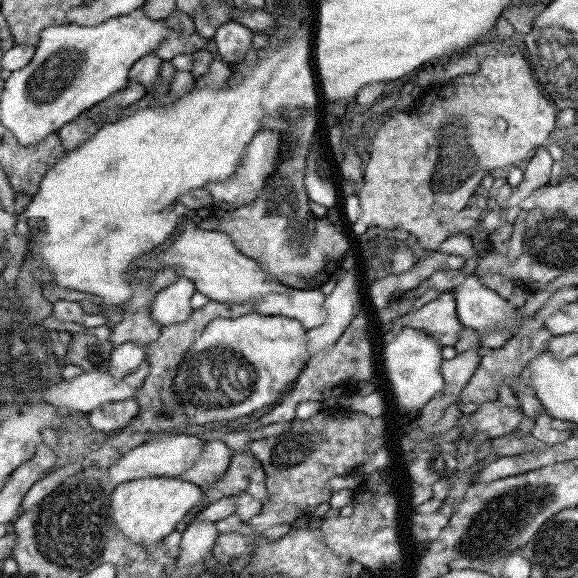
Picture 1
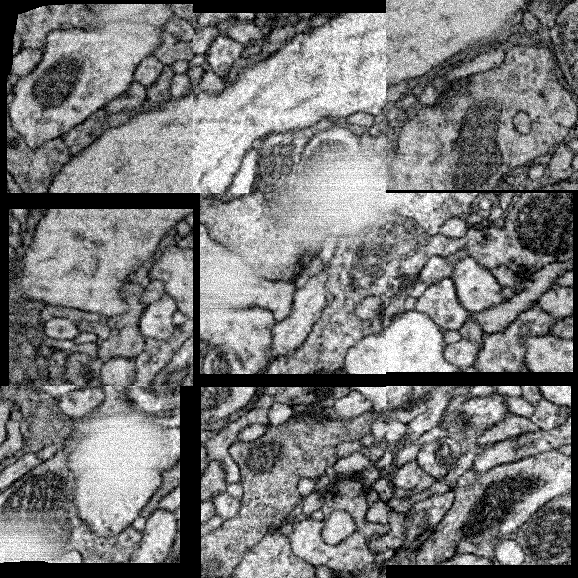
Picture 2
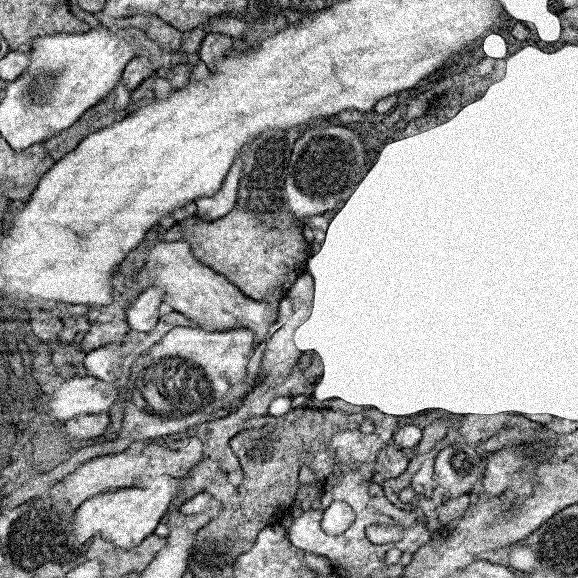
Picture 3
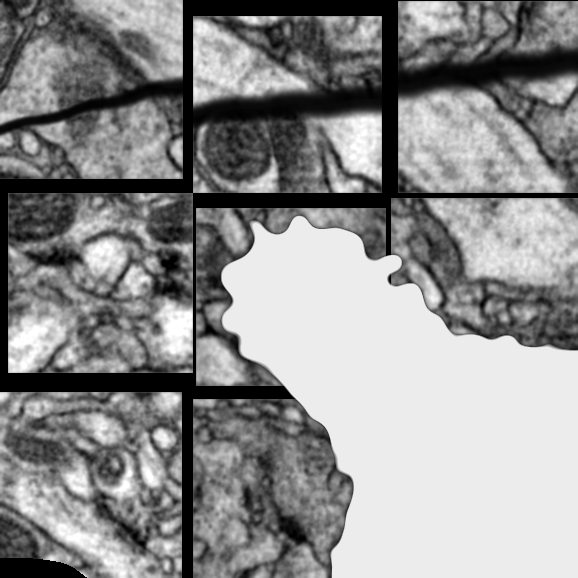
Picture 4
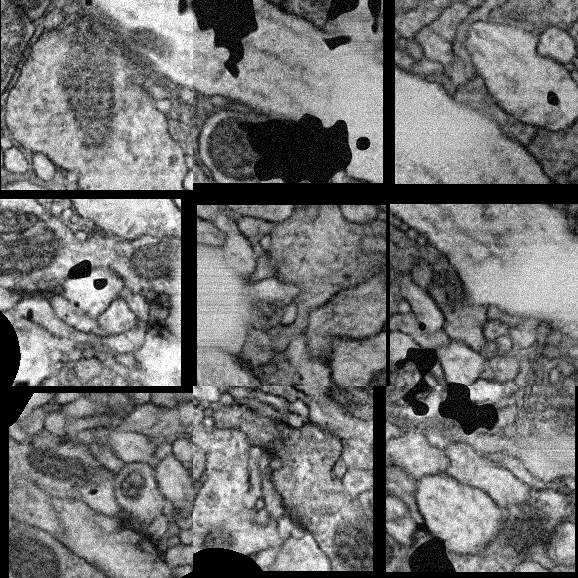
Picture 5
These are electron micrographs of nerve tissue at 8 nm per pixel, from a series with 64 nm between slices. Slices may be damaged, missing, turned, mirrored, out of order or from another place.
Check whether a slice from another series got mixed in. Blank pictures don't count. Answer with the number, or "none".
none

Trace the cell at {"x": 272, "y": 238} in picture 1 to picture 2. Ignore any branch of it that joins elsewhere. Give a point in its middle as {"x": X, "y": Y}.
{"x": 276, "y": 228}

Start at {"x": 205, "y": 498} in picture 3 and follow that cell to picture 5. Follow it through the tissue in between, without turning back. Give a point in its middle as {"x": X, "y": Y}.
{"x": 391, "y": 508}

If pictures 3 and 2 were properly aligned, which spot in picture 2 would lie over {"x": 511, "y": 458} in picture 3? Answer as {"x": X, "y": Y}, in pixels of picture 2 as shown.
{"x": 496, "y": 453}

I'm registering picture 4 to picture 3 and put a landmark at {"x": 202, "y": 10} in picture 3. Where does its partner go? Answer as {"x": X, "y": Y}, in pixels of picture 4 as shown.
{"x": 369, "y": 50}

